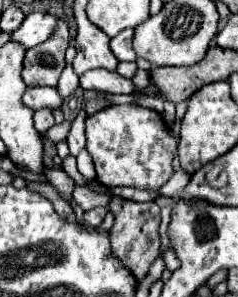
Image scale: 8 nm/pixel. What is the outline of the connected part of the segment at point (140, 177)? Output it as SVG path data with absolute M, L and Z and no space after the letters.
M111 105L85 119L87 151L93 157L97 181L105 187L127 185L145 191L157 191L173 175L171 161L177 141L171 137L163 117L137 105Z

